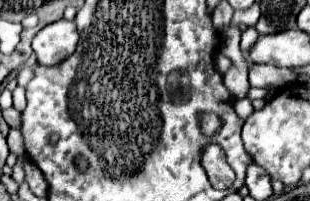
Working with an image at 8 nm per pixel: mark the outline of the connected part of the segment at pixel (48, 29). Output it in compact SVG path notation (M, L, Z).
M58 20L44 26L32 40L32 50L38 56L38 62L44 66L54 66L68 58L78 44L76 24L68 20Z

